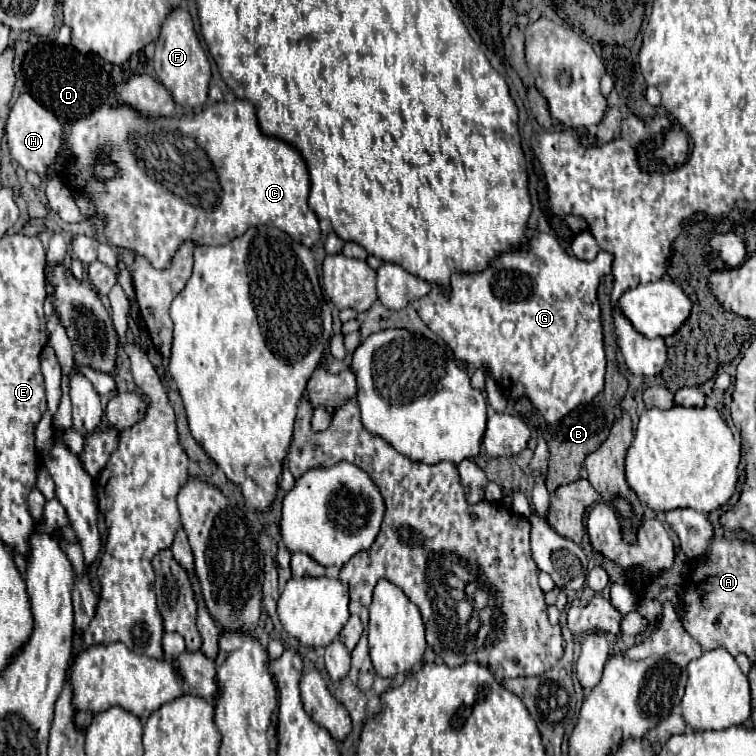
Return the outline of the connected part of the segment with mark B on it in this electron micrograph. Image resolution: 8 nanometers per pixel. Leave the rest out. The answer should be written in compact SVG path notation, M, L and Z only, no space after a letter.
M606 275L598 287L598 303L600 303L600 311L602 311L602 327L604 327L604 351L606 351L606 385L604 391L594 397L592 403L582 405L578 409L574 409L572 413L568 413L562 421L558 421L556 425L548 425L542 433L544 439L548 443L548 471L546 471L546 489L552 493L556 491L556 487L564 485L564 483L572 483L580 477L580 469L582 463L586 459L586 455L590 455L592 451L596 451L596 447L600 447L600 443L608 437L608 431L616 419L614 413L614 405L620 403L624 391L626 391L626 379L620 375L618 365L616 365L616 337L614 337L614 323L612 323L612 303L610 303L610 291L612 291L612 277Z

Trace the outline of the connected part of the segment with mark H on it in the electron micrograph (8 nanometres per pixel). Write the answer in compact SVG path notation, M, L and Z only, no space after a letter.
M22 93L16 103L12 105L8 123L6 123L6 143L10 155L26 169L38 175L46 173L48 167L58 159L62 151L62 125L54 113L44 109L38 101L32 99L30 93Z

